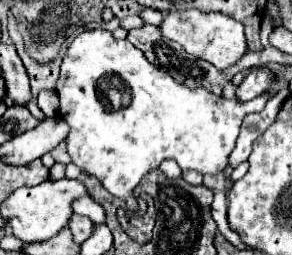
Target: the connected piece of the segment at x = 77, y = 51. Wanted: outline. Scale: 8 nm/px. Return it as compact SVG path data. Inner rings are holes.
M84 30L76 36L62 58L56 94L60 96L58 114L70 124L66 144L72 162L96 176L112 196L125 200L127 208L134 213L139 206L132 191L144 174L158 168L166 158L174 158L182 170L196 170L200 174L222 172L228 166L228 156L234 150L244 116L250 112L260 112L270 98L268 94L262 94L250 102L234 102L224 100L222 96L216 96L204 88L182 86L166 70L150 64L128 40L116 40L106 30ZM126 88L128 100L122 96L122 90Z

